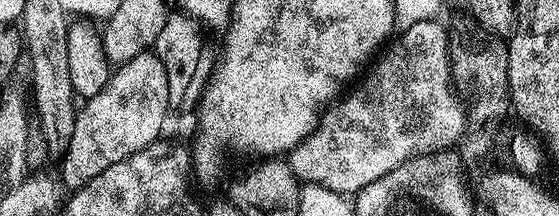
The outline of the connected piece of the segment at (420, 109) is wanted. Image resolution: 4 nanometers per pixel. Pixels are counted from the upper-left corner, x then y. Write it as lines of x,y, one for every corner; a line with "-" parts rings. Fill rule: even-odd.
439,19
414,22
414,26
403,29
399,33
400,41
396,45
393,43
371,65
372,73
370,68
367,75
347,95
337,99
325,111
316,129
301,144
287,153
286,159
290,170
294,170
301,185
321,184
326,186
326,190
355,194
370,186
370,182
382,178
382,174
403,169
407,165
404,163
411,156
416,156
419,152
446,148
463,137
466,108
454,91
452,83
452,69
448,62
450,32
440,23

